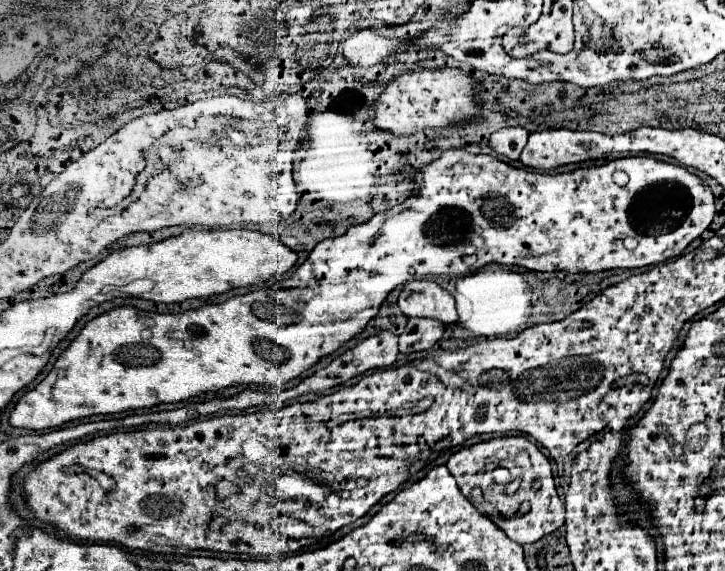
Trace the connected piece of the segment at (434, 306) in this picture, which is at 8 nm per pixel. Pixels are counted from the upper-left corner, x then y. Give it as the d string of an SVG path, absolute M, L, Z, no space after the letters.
M432 280L406 282L398 306L406 316L436 318L444 324L454 324L458 320L454 298Z

